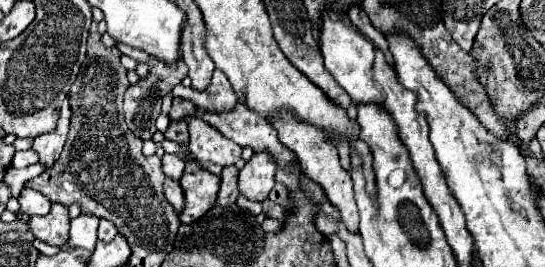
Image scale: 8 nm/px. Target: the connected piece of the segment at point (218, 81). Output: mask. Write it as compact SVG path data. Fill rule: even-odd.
M214 71L212 83L204 91L196 91L192 87L174 87L172 89L174 97L184 97L190 99L196 107L204 107L206 111L232 111L236 107L236 95L222 71Z

